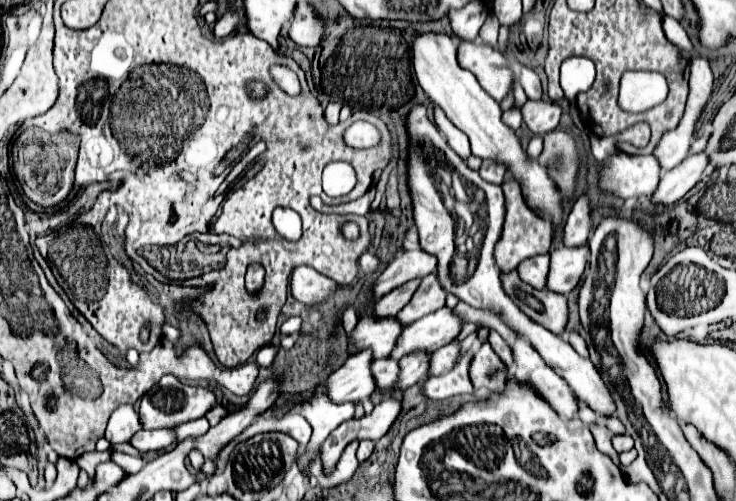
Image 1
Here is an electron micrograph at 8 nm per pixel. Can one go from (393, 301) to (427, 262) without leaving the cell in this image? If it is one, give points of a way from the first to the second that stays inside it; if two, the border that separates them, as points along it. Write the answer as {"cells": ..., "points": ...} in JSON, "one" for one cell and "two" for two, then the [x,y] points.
{"cells":"two","points":[[376,302],[384,294],[394,290],[394,288],[398,288],[398,286],[410,282],[410,280],[421,279]]}

